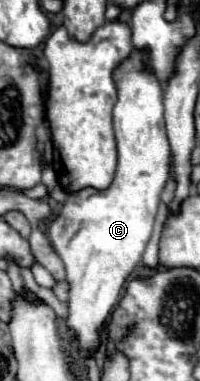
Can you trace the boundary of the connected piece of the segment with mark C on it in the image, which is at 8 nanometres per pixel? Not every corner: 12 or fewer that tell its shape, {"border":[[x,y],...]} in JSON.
{"border":[[114,80],[118,170],[50,224],[80,358],[104,344],[170,178],[162,84]]}

